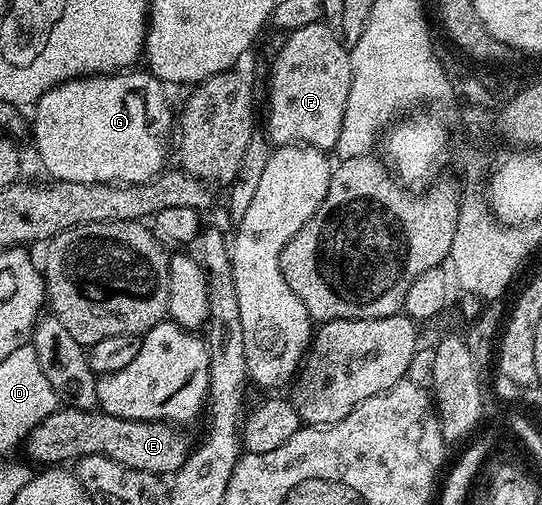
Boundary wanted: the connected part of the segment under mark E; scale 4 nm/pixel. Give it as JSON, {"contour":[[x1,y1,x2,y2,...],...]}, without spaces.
{"contour":[[60,408,29,432,25,451,33,461,44,462,42,465,47,468,85,456,105,456,117,464,125,464,125,468,171,476,181,468,181,464,185,464,193,449,193,442,179,430,182,429,169,422,137,422,105,414,98,409]]}

